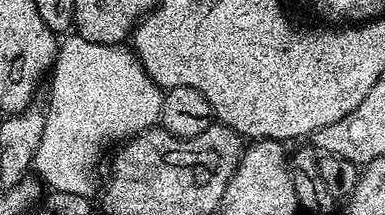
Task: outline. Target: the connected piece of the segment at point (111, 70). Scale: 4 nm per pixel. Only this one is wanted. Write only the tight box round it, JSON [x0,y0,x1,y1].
[32,33,163,197]

